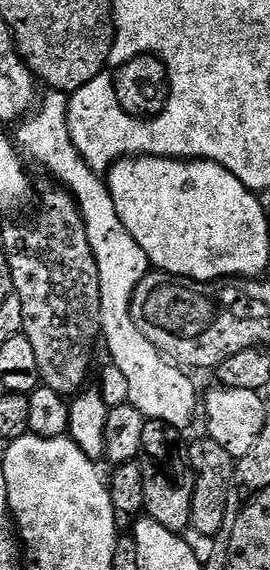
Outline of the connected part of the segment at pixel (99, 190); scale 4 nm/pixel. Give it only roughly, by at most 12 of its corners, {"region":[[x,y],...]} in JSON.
{"region":[[48,90],[18,146],[79,204],[101,281],[101,339],[148,420],[186,429],[195,387],[131,316],[149,273],[106,182]]}

